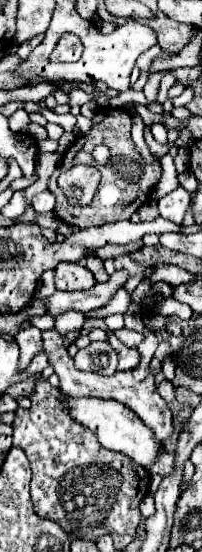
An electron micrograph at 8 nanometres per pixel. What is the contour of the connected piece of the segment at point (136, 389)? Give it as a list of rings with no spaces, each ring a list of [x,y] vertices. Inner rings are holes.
[[[130,303],[128,311],[124,313],[126,317],[126,329],[136,329],[138,333],[144,335],[144,340],[137,347],[141,361],[140,365],[134,369],[134,371],[124,371],[124,373],[116,373],[116,375],[96,375],[96,373],[88,373],[88,371],[80,371],[74,367],[74,359],[68,355],[68,351],[64,349],[64,337],[60,333],[56,333],[56,329],[48,329],[42,333],[42,343],[44,343],[44,353],[48,355],[48,361],[50,365],[54,367],[56,375],[60,377],[60,389],[68,395],[98,395],[98,399],[114,399],[114,401],[120,401],[124,403],[126,407],[130,407],[148,427],[154,429],[156,437],[160,441],[166,441],[166,437],[174,431],[172,427],[172,415],[170,415],[170,409],[166,405],[166,401],[158,395],[156,391],[156,383],[154,383],[154,375],[148,367],[156,347],[158,347],[158,335],[156,331],[152,329],[146,329],[144,323],[142,323],[142,309],[140,305],[136,303]]]

